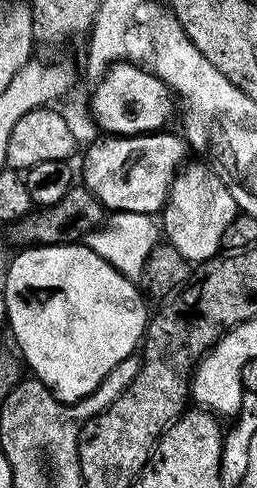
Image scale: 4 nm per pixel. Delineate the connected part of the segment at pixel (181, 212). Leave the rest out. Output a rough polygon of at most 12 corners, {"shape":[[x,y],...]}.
{"shape":[[212,166],[174,179],[159,223],[190,265],[222,250],[239,210]]}

